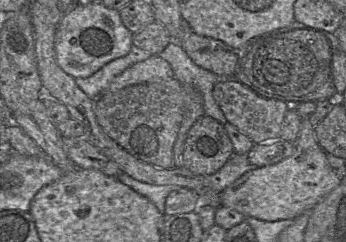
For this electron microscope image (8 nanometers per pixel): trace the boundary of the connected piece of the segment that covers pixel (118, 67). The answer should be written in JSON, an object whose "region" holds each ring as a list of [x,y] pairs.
{"region":[[[133,45],[127,55],[110,61],[89,77],[76,78],[75,83],[90,99],[96,100],[107,91],[116,76],[150,56],[152,54]]]}

